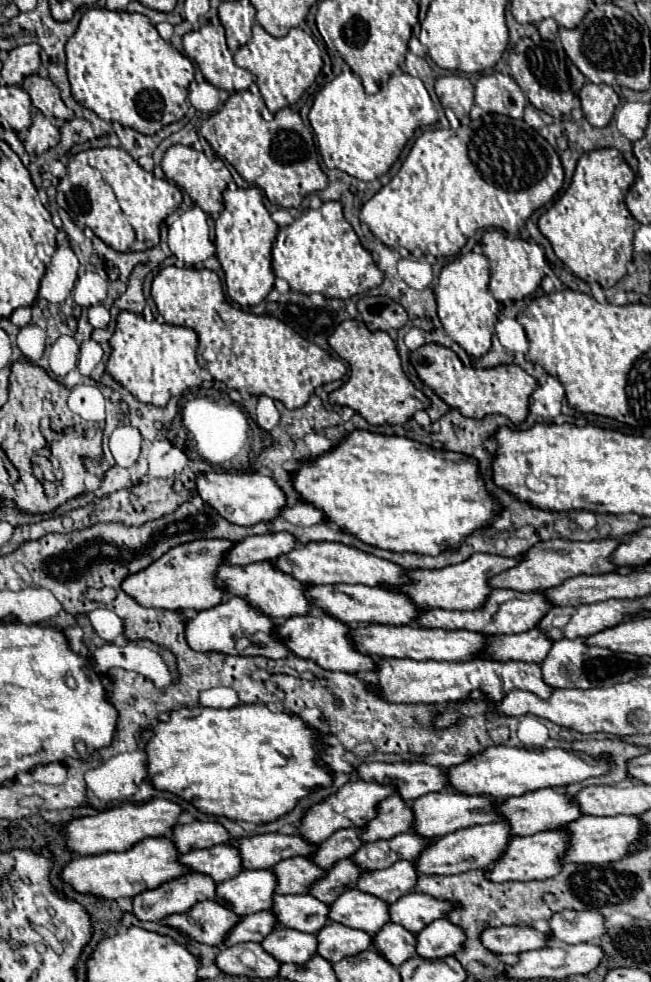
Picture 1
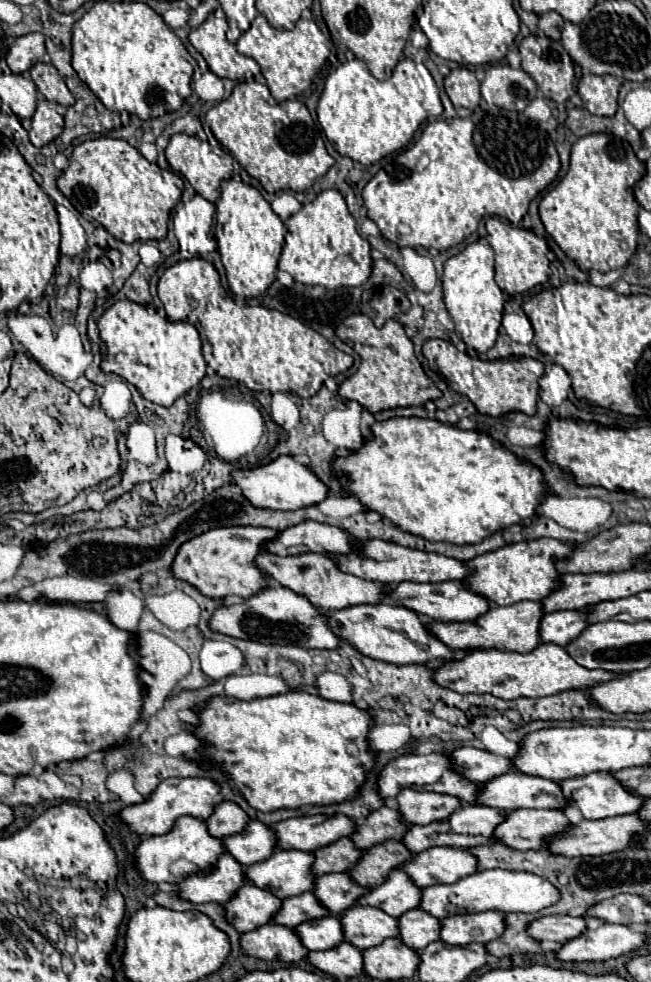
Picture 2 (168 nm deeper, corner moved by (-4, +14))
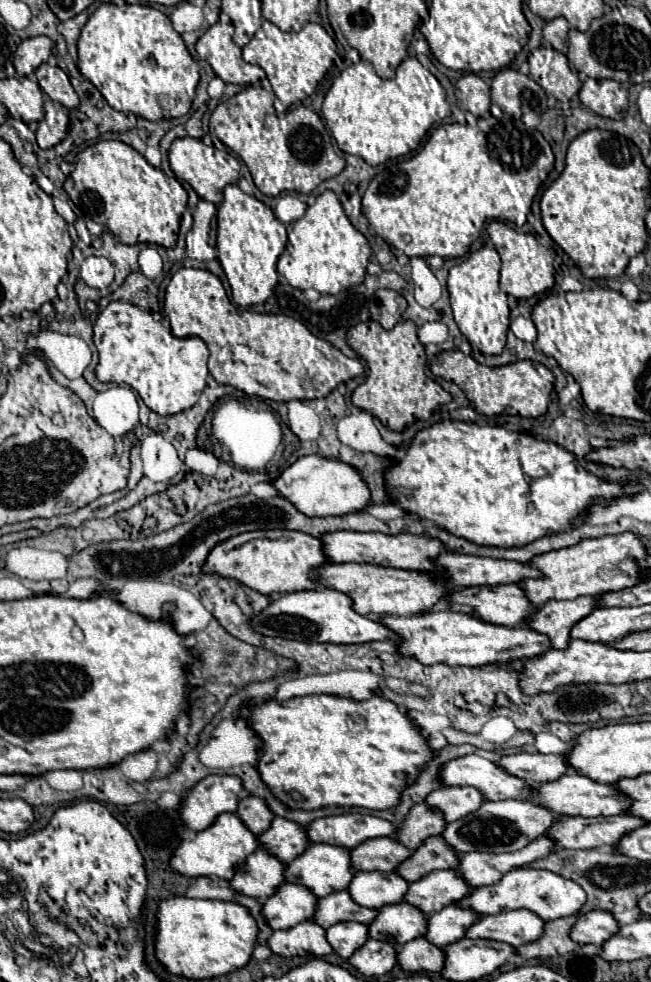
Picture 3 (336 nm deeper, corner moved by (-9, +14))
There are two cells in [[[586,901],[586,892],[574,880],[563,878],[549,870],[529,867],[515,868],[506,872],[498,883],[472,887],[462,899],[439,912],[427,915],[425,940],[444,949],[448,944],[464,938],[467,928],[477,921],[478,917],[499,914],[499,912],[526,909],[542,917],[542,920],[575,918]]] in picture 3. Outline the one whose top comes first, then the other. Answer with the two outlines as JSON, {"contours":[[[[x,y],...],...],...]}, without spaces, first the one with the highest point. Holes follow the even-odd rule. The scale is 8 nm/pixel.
{"contours":[[[[521,867],[506,872],[506,875],[502,876],[498,883],[472,887],[471,892],[454,904],[475,912],[478,917],[526,909],[542,917],[542,920],[548,921],[563,917],[575,918],[585,901],[585,890],[574,880],[563,878],[549,870]]],[[[453,903],[439,912],[432,912],[432,914],[427,915],[424,938],[434,946],[444,949],[448,944],[464,938],[467,928],[477,919],[478,915],[475,912]]]]}

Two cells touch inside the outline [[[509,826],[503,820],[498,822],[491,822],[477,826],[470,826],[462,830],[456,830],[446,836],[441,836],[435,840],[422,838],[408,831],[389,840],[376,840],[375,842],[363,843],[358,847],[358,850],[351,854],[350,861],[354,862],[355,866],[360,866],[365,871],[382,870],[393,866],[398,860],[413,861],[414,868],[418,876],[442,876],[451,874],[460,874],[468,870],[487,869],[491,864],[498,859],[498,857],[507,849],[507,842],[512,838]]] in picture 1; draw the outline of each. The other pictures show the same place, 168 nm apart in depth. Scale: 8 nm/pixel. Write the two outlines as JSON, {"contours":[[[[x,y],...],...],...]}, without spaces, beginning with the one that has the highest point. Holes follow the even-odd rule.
{"contours":[[[[503,820],[498,822],[491,822],[477,826],[470,826],[462,830],[456,830],[446,836],[441,836],[433,840],[429,846],[425,846],[422,851],[419,851],[418,858],[413,861],[414,868],[418,876],[442,876],[451,874],[460,874],[468,870],[487,869],[491,864],[498,859],[498,857],[507,849],[507,842],[512,838],[509,826]]],[[[408,831],[389,840],[363,843],[351,854],[350,861],[365,871],[382,870],[393,866],[398,860],[414,861],[419,851],[433,841]]]]}

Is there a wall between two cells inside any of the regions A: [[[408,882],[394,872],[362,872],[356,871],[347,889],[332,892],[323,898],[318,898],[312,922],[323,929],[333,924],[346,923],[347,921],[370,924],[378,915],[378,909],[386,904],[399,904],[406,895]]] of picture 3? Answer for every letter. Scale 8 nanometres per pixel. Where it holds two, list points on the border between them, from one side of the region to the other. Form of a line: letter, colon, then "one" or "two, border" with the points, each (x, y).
A: two, border (346, 889), (350, 897), (357, 903), (365, 907), (377, 909)

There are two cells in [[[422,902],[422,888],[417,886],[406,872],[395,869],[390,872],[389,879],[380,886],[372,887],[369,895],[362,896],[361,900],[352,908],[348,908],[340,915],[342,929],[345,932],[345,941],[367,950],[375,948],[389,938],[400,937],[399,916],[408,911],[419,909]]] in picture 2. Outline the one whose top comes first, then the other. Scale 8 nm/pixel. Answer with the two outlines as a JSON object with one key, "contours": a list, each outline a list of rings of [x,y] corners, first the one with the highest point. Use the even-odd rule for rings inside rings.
{"contours":[[[[399,868],[390,872],[386,883],[372,887],[369,895],[362,896],[357,904],[374,906],[392,917],[399,918],[405,912],[419,909],[421,902],[421,886],[417,886],[410,876]]],[[[356,904],[340,915],[345,941],[367,950],[375,948],[389,938],[400,937],[399,920],[374,906]]]]}

